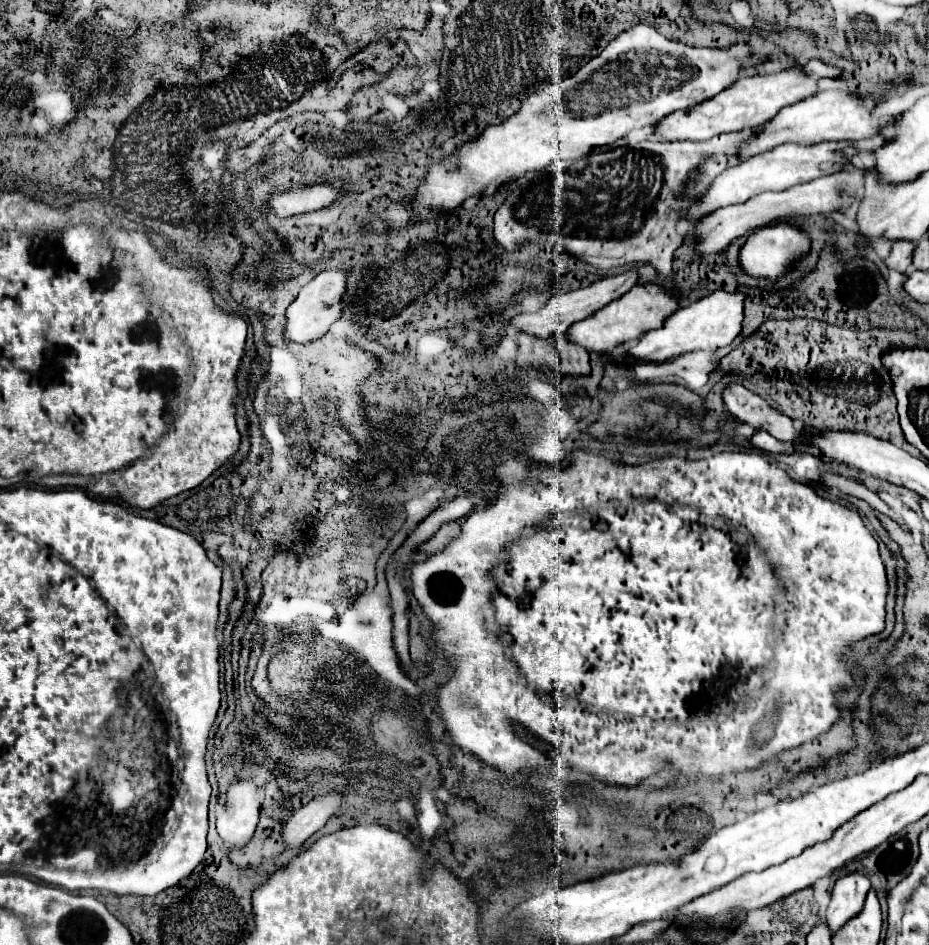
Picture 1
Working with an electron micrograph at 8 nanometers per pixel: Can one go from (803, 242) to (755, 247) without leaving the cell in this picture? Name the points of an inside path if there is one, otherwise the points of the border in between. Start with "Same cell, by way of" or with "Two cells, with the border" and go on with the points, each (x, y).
Same cell, by way of (779, 251)

